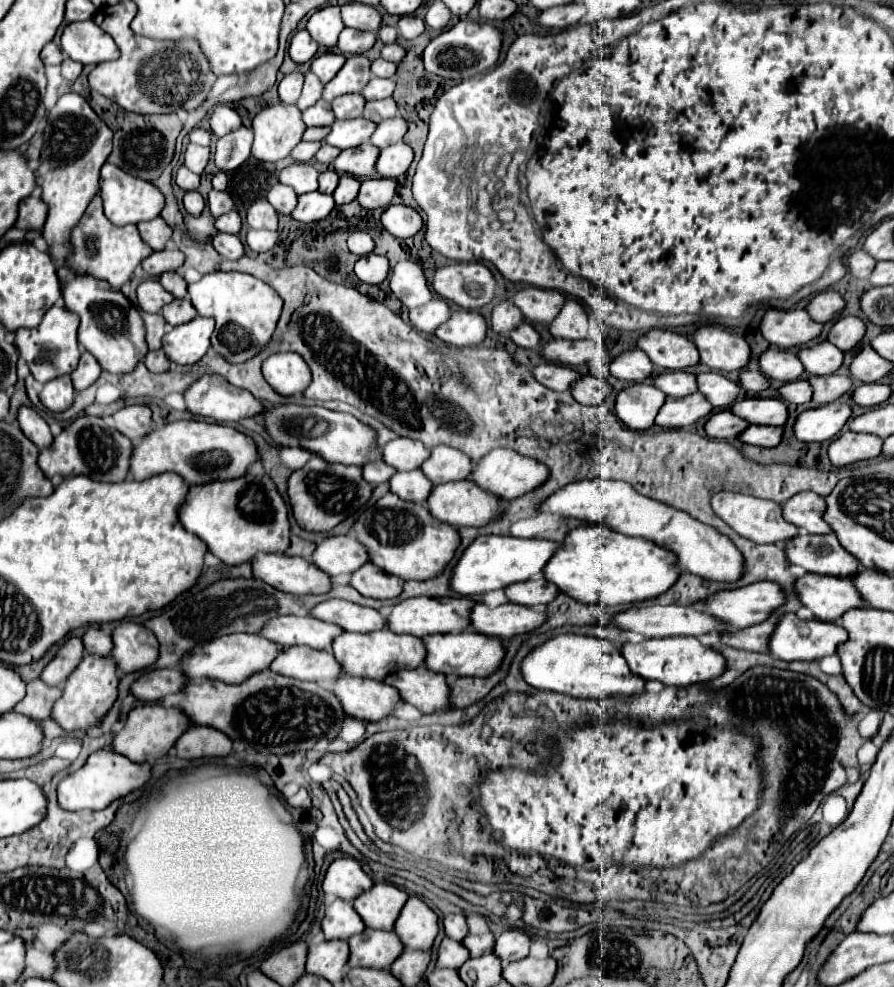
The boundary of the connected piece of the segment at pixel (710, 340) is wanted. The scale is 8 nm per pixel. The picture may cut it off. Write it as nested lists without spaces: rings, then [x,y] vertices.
[[[705,326],[693,334],[693,342],[701,354],[701,362],[719,372],[743,370],[749,364],[751,348],[745,338],[731,334],[719,326]]]

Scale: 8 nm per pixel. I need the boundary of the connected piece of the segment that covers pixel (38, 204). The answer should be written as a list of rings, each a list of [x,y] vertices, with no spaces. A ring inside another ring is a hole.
[[[25,198],[19,204],[19,218],[15,222],[15,228],[19,230],[41,230],[45,224],[47,206],[39,198]]]

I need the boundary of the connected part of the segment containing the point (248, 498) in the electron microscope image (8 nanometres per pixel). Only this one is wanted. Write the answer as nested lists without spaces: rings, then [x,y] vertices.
[[[247,474],[239,480],[191,486],[179,520],[227,566],[251,562],[259,552],[283,554],[291,546],[287,506],[267,474],[263,478]]]

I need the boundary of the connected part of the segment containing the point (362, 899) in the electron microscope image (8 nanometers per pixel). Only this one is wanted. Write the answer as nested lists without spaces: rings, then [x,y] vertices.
[[[379,882],[355,900],[355,910],[367,928],[393,930],[409,894],[393,884]]]

